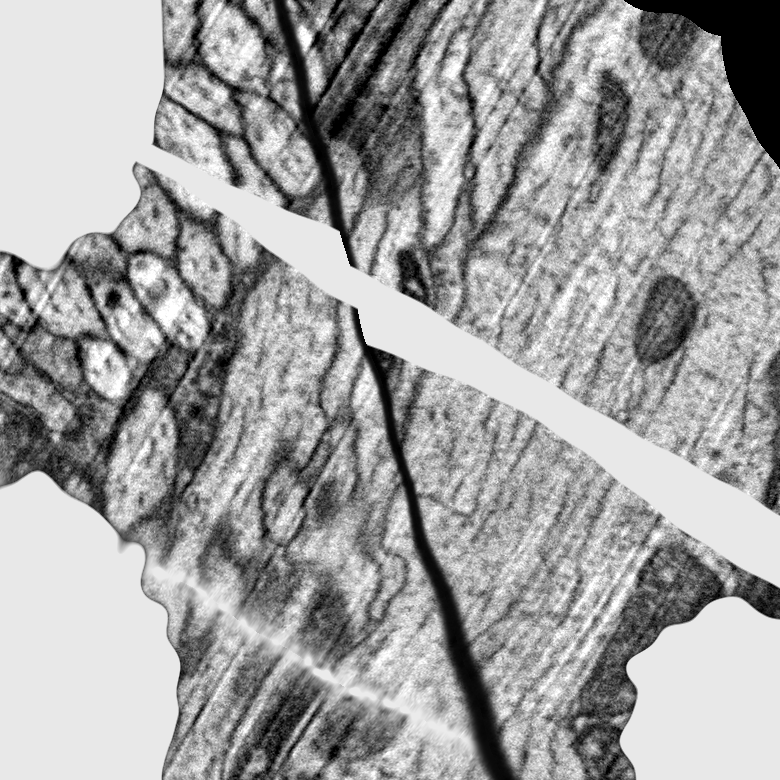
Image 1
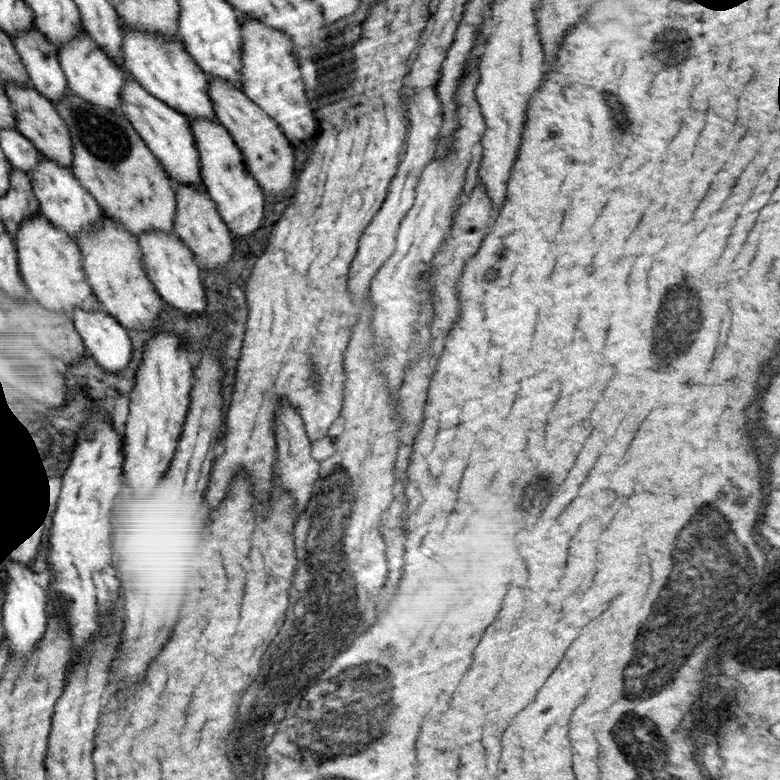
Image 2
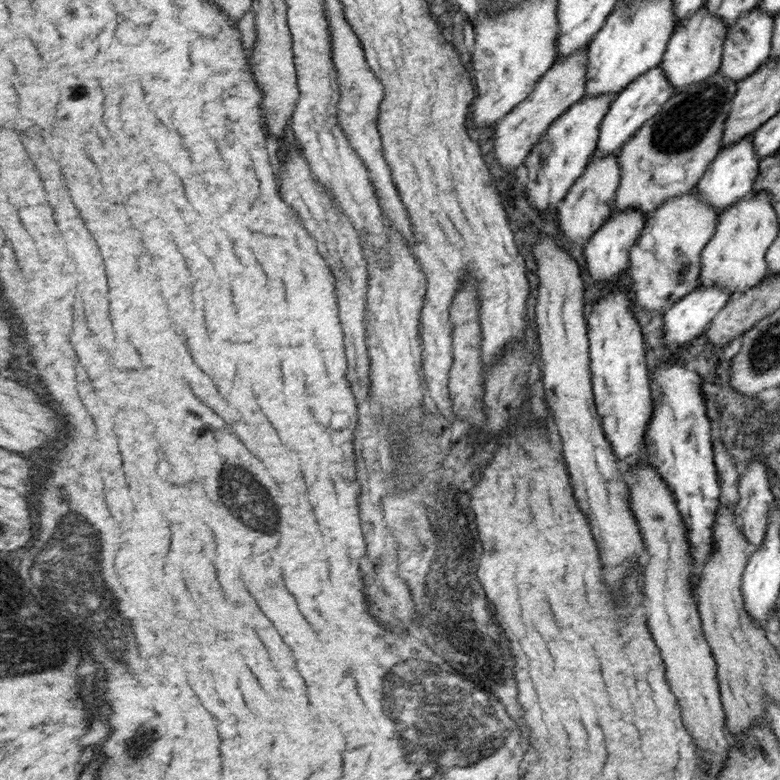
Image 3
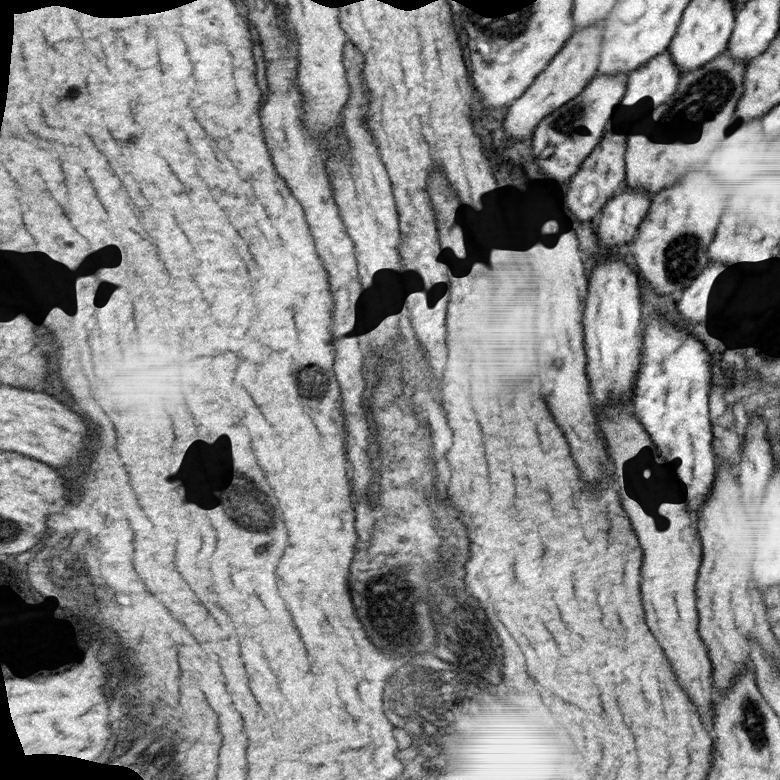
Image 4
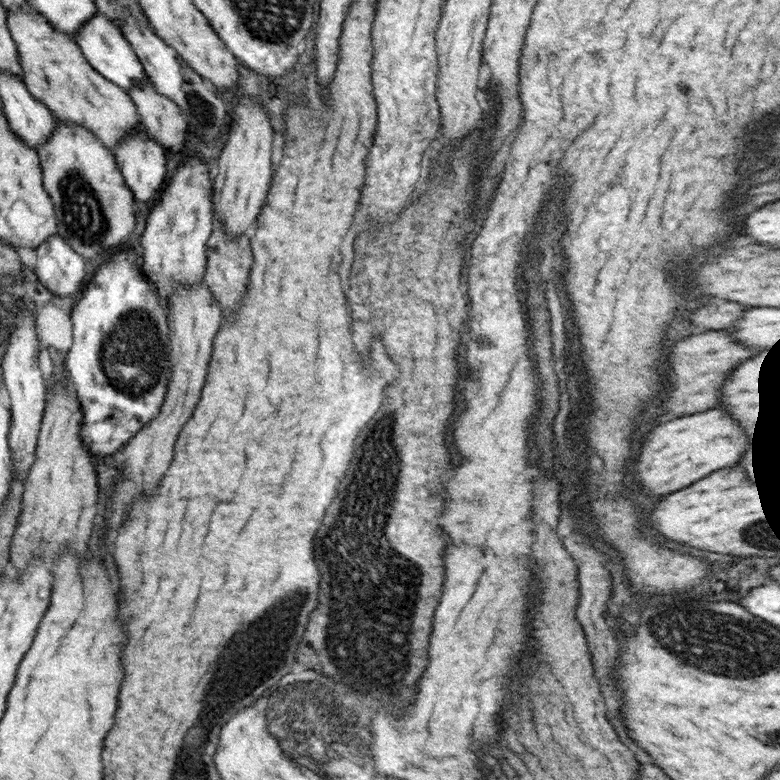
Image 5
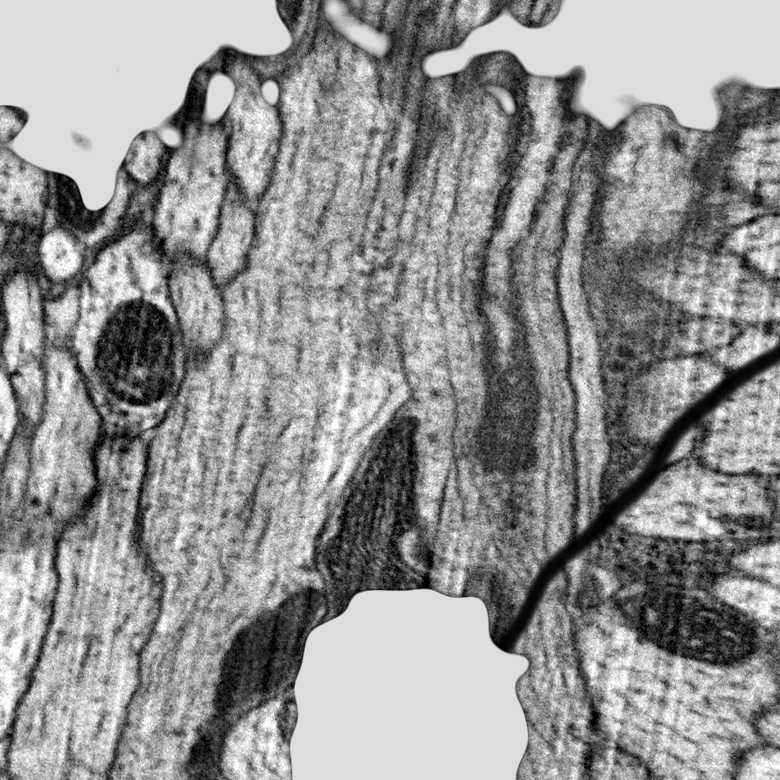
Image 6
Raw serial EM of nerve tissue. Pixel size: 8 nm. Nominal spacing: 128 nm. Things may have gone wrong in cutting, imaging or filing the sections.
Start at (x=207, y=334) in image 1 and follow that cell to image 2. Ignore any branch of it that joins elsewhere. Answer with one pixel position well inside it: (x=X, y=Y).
(x=173, y=273)

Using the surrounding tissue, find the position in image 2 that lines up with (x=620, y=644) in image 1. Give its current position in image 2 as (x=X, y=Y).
(x=652, y=629)

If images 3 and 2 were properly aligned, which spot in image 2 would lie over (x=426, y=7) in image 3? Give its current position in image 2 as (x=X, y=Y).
(x=353, y=7)

